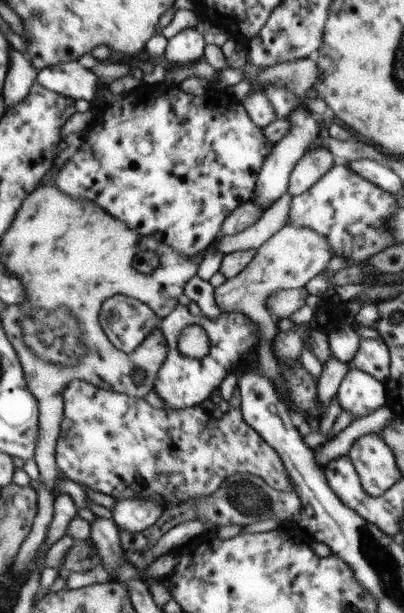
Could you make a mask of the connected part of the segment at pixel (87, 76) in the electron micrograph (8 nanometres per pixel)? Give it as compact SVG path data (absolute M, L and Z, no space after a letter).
M70 61L39 71L37 81L57 94L73 100L82 99L90 104L99 88L100 79L80 61Z

